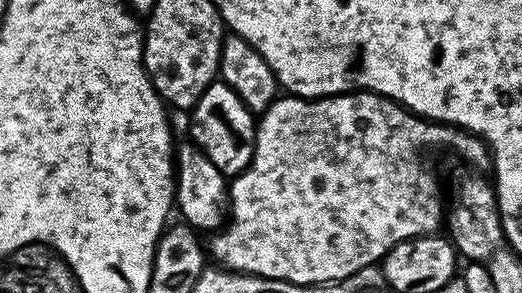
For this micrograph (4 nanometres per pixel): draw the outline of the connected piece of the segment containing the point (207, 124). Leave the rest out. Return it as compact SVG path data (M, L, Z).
M222 78L216 79L201 94L201 98L190 109L191 136L190 139L203 151L205 158L221 170L221 174L228 178L234 178L243 173L253 158L255 149L256 117L237 98L237 94L224 82Z

